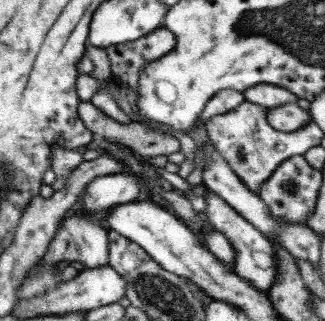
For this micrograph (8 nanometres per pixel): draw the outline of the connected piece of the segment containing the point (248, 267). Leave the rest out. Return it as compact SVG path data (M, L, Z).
M213 190L207 191L207 208L205 213L209 219L209 227L215 232L219 232L229 238L229 244L233 246L235 252L235 272L240 277L244 277L252 285L266 291L273 286L279 274L279 255L275 253L271 241L256 226L251 224L245 217L241 217L237 210L231 208L227 200L217 196Z

